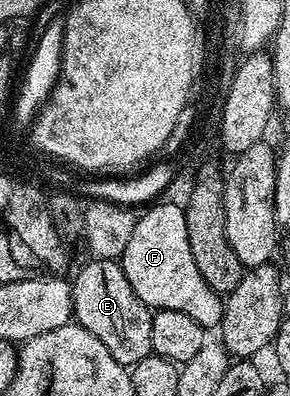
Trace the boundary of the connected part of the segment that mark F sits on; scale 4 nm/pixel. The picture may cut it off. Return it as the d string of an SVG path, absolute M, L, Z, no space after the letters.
M163 201L150 205L145 211L150 210L138 217L131 240L128 240L127 248L120 256L127 284L131 284L131 288L135 288L135 296L139 296L139 300L143 300L143 304L154 311L184 312L191 316L191 320L195 320L195 324L206 328L220 327L225 307L222 295L216 294L207 280L199 276L199 268L195 268L195 256L191 256L191 244L187 241L187 220L181 219L182 207L178 203Z

